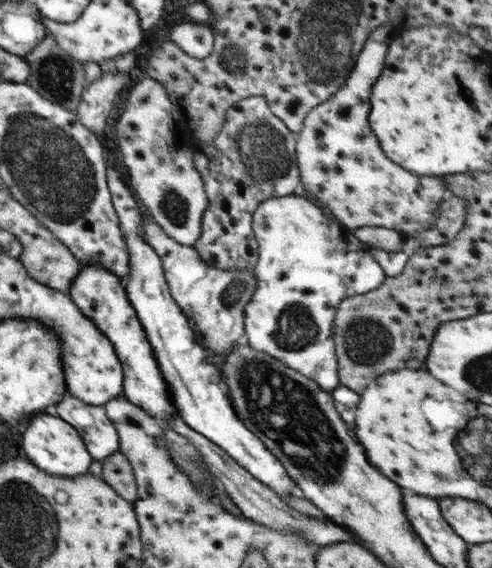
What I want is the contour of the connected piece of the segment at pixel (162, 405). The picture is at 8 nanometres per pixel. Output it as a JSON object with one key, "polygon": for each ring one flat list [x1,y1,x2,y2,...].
{"polygon":[[86,264,84,271,76,279,77,283,70,291,73,300,81,306,81,310,100,326,101,330,114,342,118,355,125,365,125,395,136,405,140,405,150,415,161,422,177,415,179,409,170,390,162,366,157,358,156,350,142,323,138,310,129,298,129,292,122,278,102,264]]}

